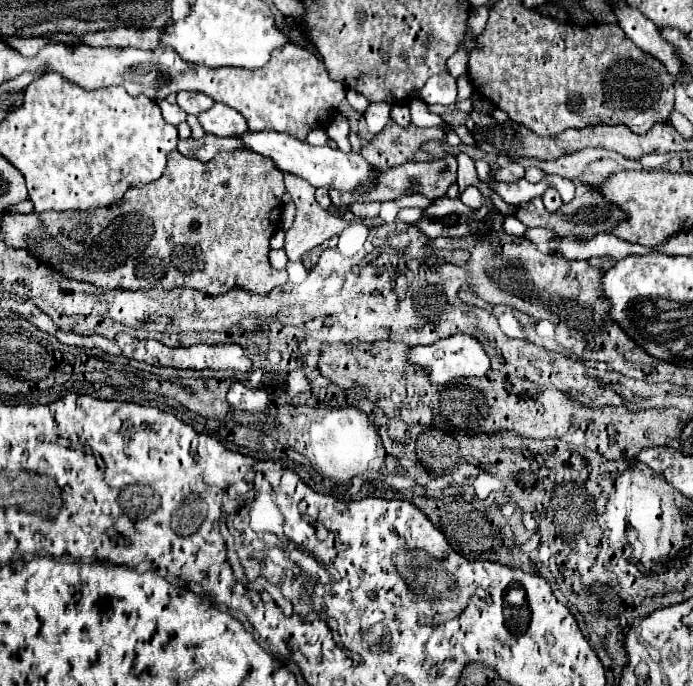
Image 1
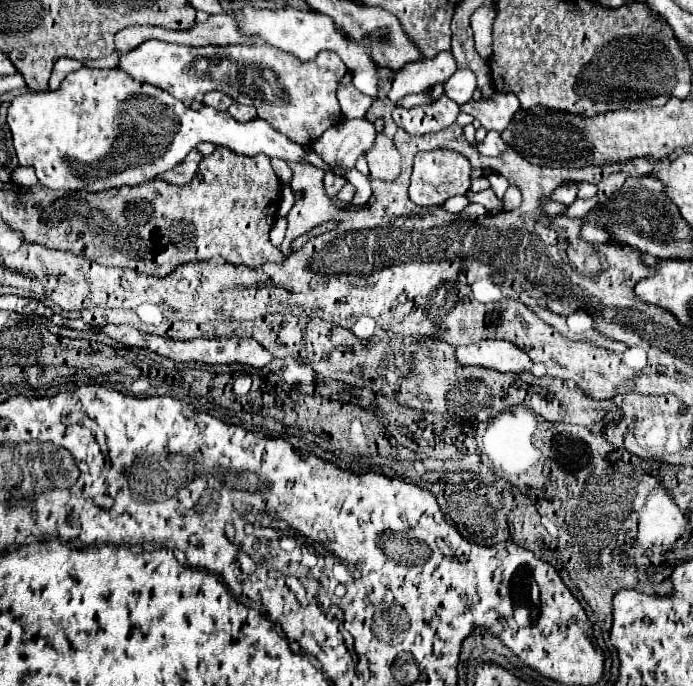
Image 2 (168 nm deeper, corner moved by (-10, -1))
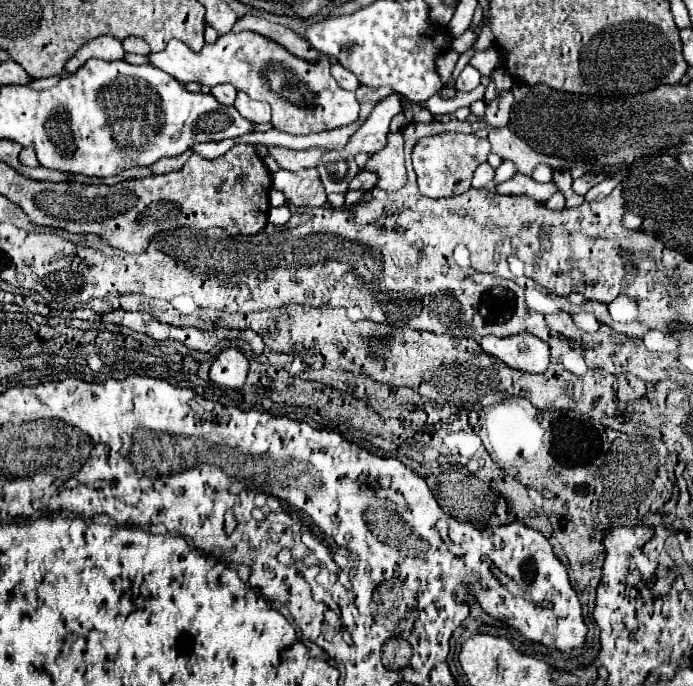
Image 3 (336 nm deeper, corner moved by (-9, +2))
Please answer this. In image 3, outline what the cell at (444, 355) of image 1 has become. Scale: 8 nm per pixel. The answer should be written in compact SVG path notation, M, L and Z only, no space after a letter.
M527 332L507 338L485 336L481 340L481 348L517 370L543 374L549 366L549 344Z

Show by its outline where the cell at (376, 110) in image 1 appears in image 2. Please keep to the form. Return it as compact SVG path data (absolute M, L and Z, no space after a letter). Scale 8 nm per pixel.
M352 85L338 89L338 101L342 107L344 119L364 119L374 103L372 97L358 93Z

